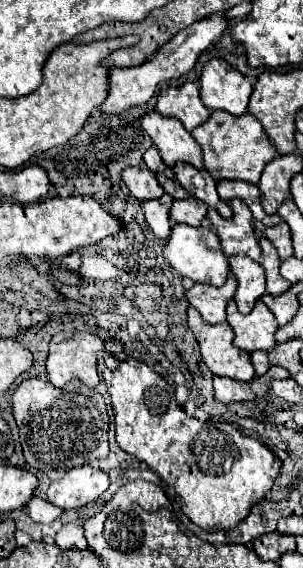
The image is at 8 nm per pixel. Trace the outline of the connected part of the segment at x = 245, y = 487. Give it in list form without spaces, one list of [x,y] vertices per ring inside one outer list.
[[[121,361],[117,369],[105,369],[103,379],[115,409],[117,443],[175,487],[181,511],[197,527],[233,529],[271,491],[281,461],[261,441],[243,435],[231,423],[189,417],[175,401],[173,385],[143,361]]]

